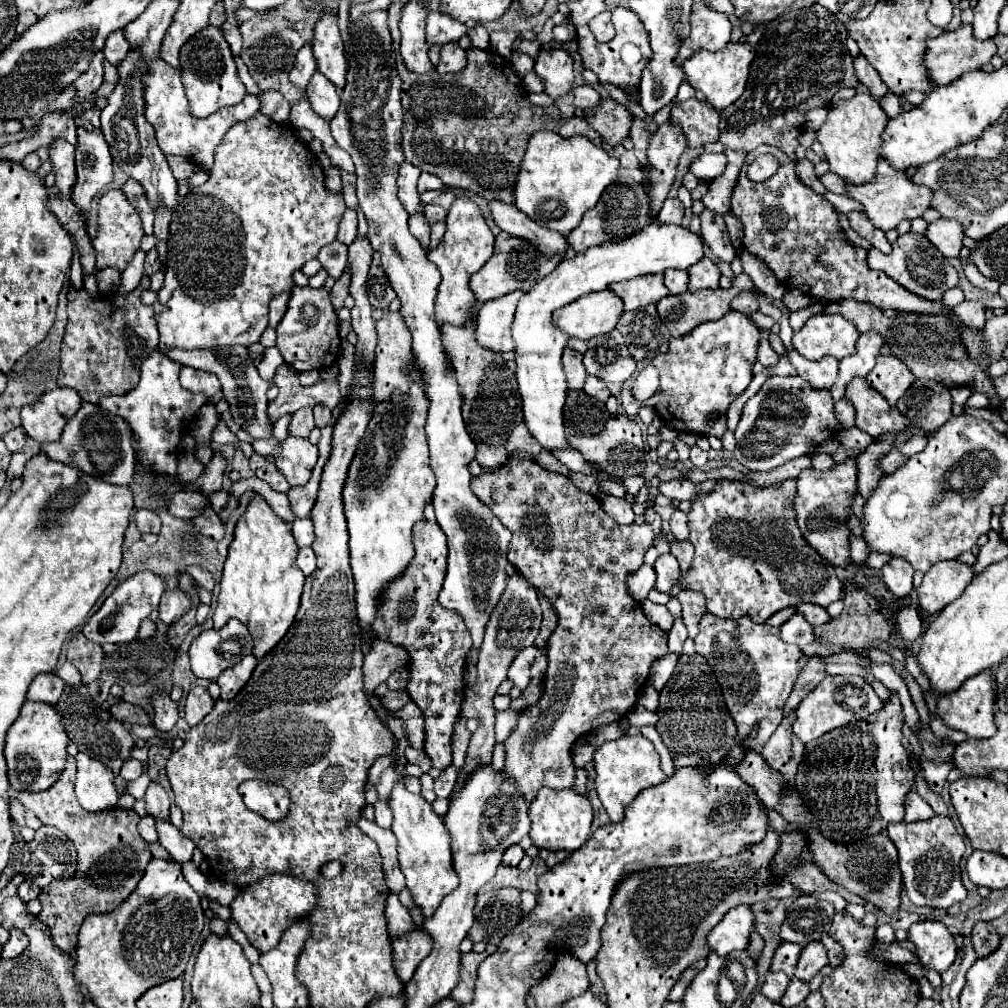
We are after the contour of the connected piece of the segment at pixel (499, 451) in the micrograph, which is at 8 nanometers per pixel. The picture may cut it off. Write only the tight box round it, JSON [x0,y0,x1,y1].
[478,443,508,469]

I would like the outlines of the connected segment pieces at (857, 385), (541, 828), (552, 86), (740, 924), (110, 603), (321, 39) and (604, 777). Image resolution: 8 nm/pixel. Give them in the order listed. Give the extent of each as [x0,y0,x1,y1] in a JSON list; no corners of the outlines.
[[846,379,912,439],[528,787,592,851],[534,49,574,99],[706,907,754,957],[82,571,166,645],[312,15,346,89],[594,735,666,823]]

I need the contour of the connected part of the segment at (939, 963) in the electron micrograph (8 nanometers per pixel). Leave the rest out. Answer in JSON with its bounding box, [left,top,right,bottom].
[908,921,956,973]

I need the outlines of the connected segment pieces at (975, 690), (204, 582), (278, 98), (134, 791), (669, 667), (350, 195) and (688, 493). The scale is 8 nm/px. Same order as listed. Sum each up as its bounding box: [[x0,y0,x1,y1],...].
[[936,669,994,737],[186,565,214,591],[260,91,290,123],[126,771,150,799],[650,653,678,691],[340,170,358,209],[658,479,696,501]]

